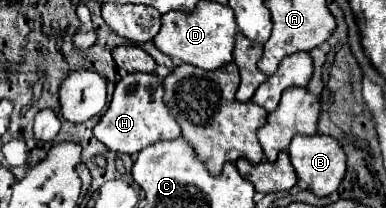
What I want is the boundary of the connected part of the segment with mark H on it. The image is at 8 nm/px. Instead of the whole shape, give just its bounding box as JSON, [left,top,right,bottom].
[94,74,180,154]

